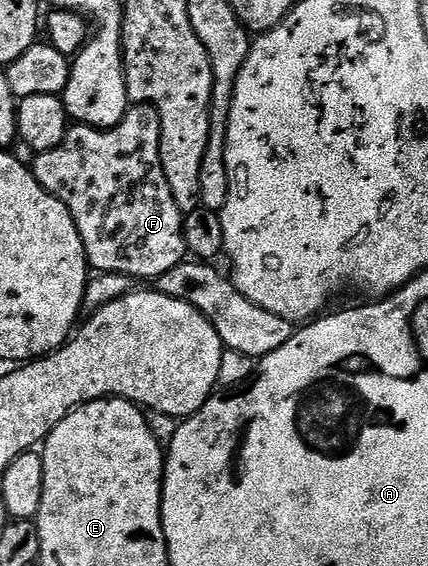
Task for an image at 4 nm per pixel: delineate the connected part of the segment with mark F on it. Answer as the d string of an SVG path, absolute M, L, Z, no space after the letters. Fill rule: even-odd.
M135 104L124 115L121 123L111 129L93 129L87 125L71 124L66 130L64 139L56 148L52 151L39 153L33 159L35 160L32 161L35 179L53 197L60 199L60 203L64 203L64 207L68 207L68 211L76 223L76 231L80 231L80 239L84 243L84 251L86 252L86 264L91 270L98 273L119 273L131 279L137 279L137 277L156 279L160 275L164 275L164 271L172 271L172 267L176 267L180 262L187 260L188 254L184 243L184 231L182 230L184 215L180 211L180 207L176 207L176 199L172 199L172 187L168 187L168 179L164 179L164 167L160 163L160 115L153 104Z

